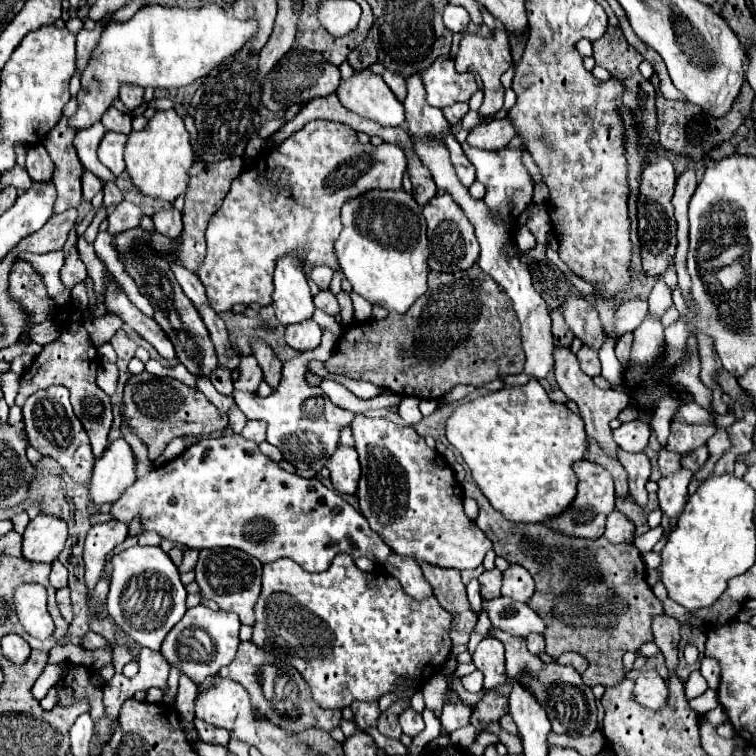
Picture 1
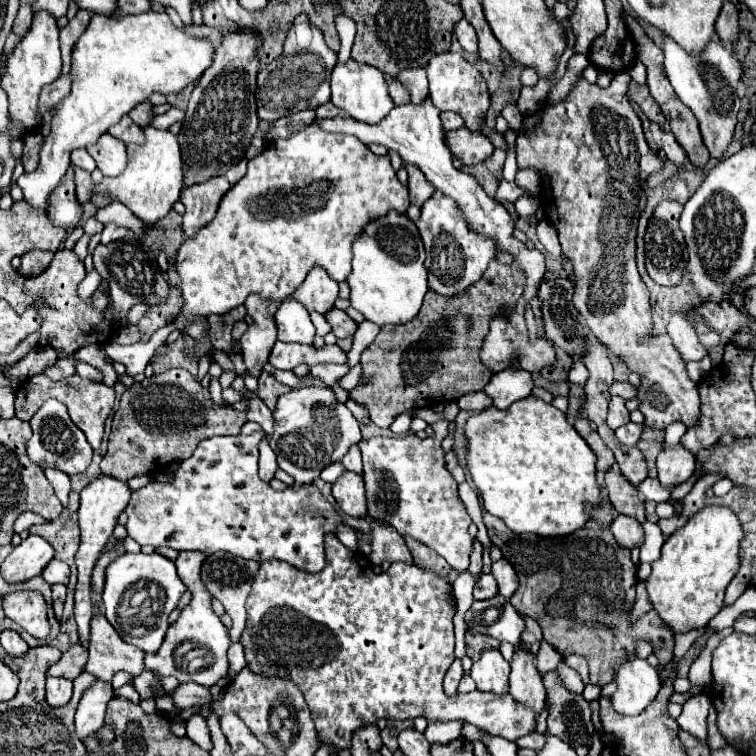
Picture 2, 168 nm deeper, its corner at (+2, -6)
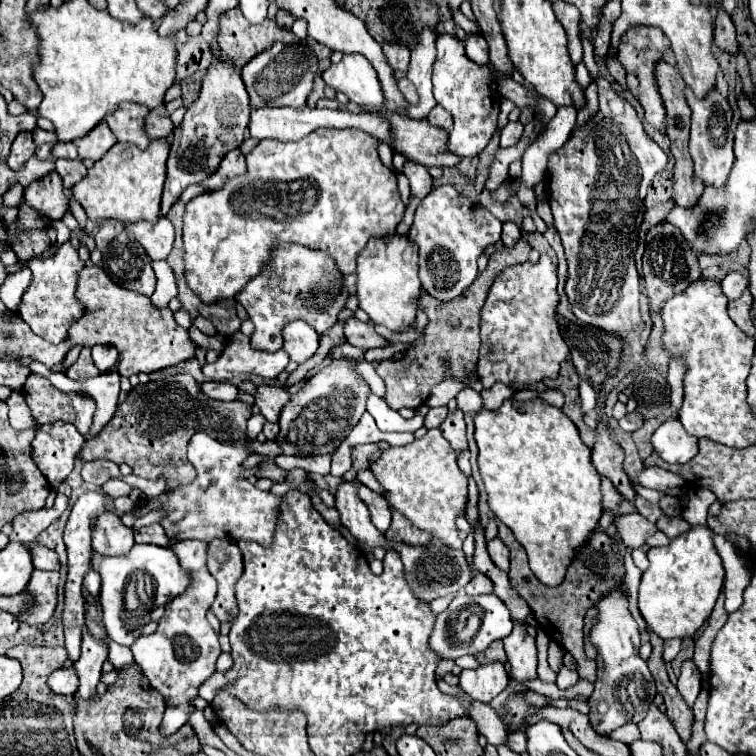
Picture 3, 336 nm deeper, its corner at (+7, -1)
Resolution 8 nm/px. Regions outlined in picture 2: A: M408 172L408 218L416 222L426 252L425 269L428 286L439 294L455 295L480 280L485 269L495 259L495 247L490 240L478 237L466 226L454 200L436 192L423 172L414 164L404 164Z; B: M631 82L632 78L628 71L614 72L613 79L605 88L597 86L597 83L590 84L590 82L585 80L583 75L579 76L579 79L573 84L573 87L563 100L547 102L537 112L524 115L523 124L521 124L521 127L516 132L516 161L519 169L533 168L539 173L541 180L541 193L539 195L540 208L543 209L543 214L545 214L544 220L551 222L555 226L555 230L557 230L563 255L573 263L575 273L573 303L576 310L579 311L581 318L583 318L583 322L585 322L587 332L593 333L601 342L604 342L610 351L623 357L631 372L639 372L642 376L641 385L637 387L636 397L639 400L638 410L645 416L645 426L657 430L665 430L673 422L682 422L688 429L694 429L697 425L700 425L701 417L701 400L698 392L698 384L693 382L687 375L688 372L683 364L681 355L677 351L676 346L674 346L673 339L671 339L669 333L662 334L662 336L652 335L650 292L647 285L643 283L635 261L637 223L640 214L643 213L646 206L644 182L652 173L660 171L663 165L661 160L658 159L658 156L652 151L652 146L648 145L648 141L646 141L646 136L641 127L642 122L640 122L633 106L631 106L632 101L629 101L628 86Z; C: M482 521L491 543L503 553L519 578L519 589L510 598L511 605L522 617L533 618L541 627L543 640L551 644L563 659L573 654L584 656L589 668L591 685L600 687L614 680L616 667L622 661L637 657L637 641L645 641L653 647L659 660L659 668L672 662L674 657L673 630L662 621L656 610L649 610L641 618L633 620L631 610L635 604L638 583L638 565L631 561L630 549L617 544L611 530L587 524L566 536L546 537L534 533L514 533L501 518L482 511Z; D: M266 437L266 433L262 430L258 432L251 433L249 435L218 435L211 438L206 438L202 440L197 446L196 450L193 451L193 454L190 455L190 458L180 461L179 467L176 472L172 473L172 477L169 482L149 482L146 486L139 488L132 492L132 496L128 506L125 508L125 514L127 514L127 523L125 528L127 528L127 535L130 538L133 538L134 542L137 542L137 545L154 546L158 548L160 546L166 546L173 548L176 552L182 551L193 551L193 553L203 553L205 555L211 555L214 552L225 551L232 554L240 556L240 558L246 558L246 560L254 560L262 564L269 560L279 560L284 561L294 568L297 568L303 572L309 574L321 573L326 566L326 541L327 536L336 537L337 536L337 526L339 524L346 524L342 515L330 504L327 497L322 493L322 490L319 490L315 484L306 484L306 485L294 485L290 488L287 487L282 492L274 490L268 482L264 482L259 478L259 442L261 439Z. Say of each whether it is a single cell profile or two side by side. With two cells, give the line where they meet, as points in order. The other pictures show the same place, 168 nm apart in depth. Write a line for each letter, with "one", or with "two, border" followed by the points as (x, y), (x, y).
A: two, border (436, 192), (422, 204), (416, 223)
B: one
C: one
D: one

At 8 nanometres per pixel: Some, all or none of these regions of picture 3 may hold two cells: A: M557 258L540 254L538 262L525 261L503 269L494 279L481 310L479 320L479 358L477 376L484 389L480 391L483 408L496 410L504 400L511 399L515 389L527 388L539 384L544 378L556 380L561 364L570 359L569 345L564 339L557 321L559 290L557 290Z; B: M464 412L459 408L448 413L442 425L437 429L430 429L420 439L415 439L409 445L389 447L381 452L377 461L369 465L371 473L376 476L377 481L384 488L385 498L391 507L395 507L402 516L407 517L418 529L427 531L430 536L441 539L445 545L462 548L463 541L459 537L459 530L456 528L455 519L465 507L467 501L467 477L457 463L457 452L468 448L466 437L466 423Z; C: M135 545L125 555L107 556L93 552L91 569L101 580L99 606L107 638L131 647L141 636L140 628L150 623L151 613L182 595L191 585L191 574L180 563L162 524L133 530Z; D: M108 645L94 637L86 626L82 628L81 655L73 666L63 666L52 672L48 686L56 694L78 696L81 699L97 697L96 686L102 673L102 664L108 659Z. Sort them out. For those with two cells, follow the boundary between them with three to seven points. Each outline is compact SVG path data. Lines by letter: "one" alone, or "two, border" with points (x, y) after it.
A: two, border (484, 389), (498, 381), (510, 385), (514, 389)
B: two, border (439, 427), (443, 438), (456, 452)
C: two, border (135, 544), (153, 543), (170, 547)
D: two, border (73, 665), (78, 678), (75, 695)

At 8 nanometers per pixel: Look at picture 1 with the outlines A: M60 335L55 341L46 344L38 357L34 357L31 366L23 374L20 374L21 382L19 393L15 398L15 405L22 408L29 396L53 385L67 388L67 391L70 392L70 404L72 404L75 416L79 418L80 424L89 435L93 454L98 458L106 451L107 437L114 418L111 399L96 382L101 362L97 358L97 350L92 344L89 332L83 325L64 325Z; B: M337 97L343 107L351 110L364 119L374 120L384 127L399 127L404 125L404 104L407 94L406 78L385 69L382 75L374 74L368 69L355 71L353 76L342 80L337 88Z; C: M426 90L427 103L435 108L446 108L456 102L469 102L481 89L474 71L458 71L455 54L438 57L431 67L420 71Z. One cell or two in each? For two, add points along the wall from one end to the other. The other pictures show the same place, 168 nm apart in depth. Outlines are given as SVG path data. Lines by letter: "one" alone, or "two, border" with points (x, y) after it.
A: one
B: two, border (382, 75), (381, 77), (386, 85), (401, 103)
C: one

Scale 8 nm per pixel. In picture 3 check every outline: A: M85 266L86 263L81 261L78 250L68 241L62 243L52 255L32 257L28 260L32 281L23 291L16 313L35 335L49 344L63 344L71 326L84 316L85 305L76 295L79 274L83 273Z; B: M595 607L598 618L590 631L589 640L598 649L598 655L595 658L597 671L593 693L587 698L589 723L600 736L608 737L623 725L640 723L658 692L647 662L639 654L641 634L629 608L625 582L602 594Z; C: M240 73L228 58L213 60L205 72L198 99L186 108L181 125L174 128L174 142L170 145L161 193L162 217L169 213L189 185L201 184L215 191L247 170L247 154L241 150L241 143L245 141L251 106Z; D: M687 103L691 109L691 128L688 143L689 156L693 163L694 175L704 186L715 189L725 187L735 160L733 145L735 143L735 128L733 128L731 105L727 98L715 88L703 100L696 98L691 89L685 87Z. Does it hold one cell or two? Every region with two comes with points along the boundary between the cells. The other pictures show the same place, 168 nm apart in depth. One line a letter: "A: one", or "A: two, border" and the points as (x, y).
A: one
B: one
C: two, border (240, 148), (236, 147), (229, 151), (213, 173), (201, 184)
D: one

